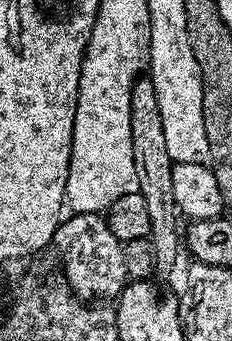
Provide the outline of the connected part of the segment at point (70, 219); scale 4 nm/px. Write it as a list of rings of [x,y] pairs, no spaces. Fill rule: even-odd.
[[[97,212],[70,214],[59,224],[52,241],[53,251],[58,251],[62,263],[64,283],[83,302],[106,302],[121,293],[128,277],[122,261],[123,241],[112,234],[105,215]]]

